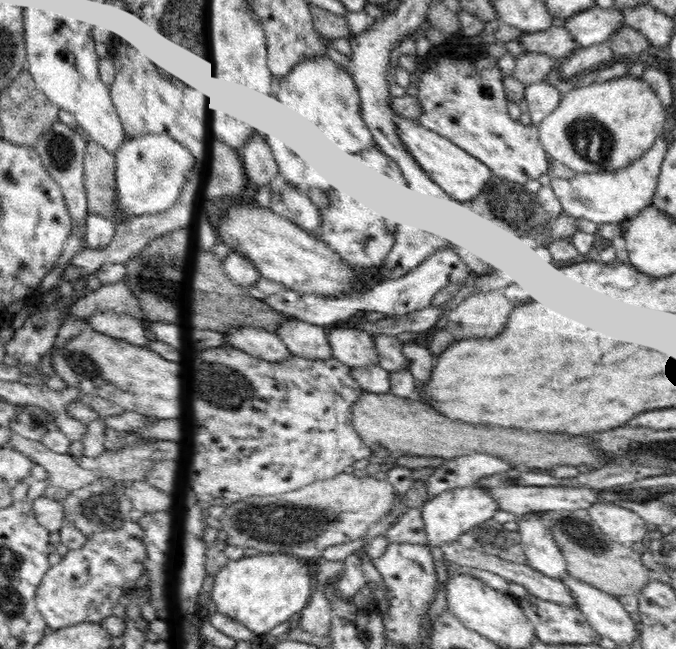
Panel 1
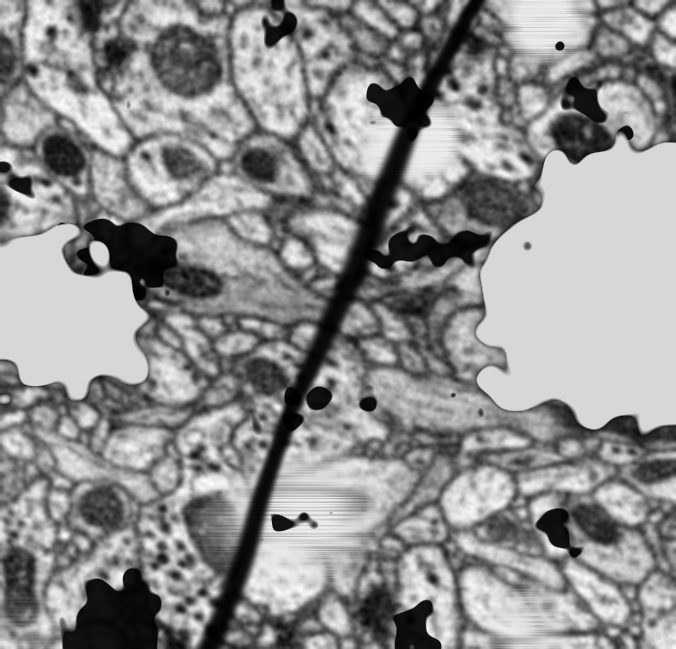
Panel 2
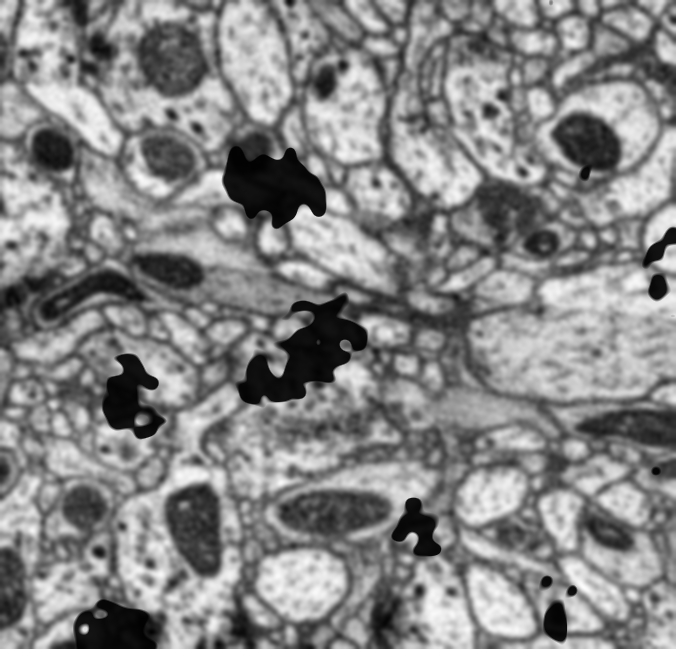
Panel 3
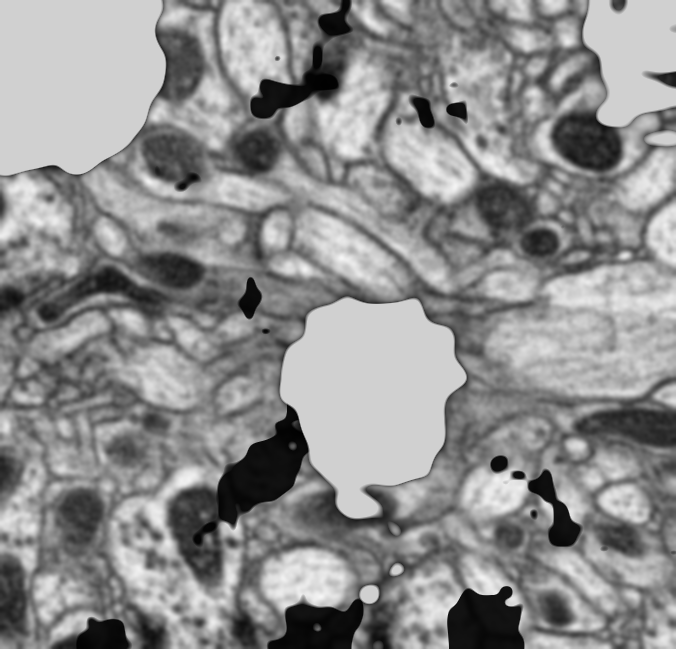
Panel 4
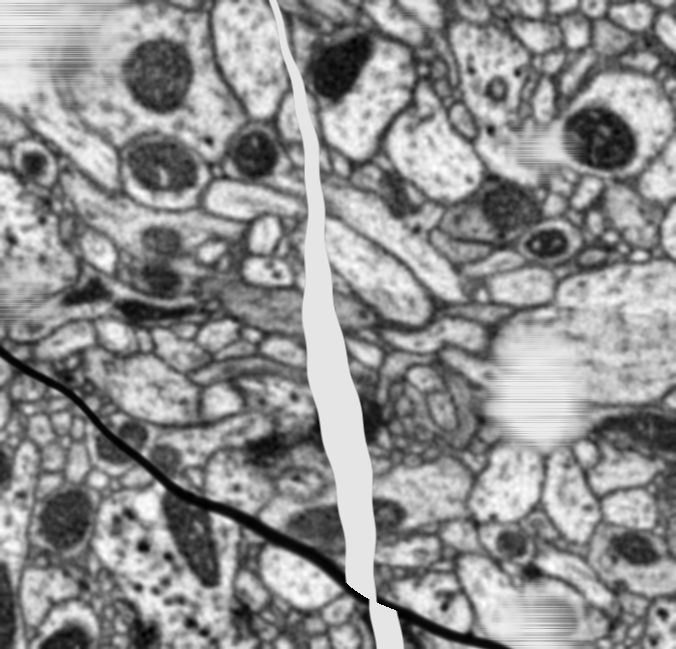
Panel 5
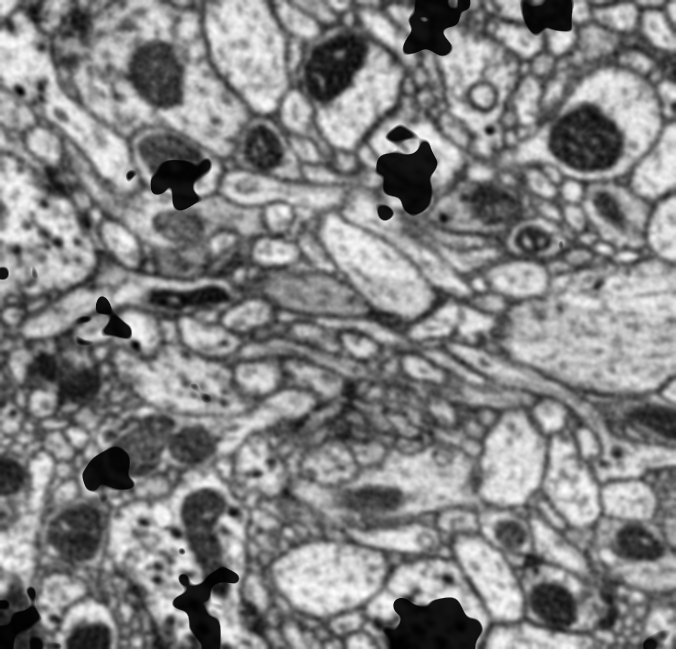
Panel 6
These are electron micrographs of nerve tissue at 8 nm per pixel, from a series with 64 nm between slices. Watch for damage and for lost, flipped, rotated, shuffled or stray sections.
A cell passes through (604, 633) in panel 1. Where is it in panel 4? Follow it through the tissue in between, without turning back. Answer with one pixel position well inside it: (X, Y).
(569, 563)

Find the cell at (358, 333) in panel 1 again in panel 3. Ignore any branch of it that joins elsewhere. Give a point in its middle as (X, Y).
(380, 331)

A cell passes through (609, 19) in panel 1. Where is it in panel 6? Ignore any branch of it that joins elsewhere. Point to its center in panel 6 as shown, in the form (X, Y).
(562, 36)

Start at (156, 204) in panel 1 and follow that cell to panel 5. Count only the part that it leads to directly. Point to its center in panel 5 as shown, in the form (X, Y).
(160, 173)

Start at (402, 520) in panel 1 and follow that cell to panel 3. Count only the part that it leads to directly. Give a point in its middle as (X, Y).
(439, 534)

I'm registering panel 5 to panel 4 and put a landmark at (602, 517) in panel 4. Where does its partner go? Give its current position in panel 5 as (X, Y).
(607, 524)

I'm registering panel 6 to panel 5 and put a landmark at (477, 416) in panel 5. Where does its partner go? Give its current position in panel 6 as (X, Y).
(473, 404)

